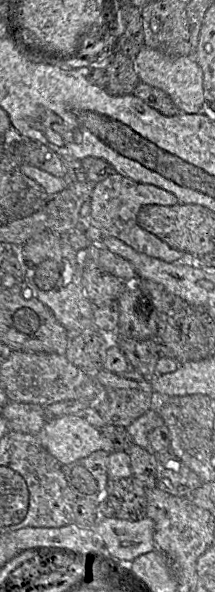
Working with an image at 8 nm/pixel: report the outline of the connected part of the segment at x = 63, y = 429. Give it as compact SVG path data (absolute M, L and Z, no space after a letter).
M81 415L50 418L36 436L62 465L103 449L101 430L89 424Z

